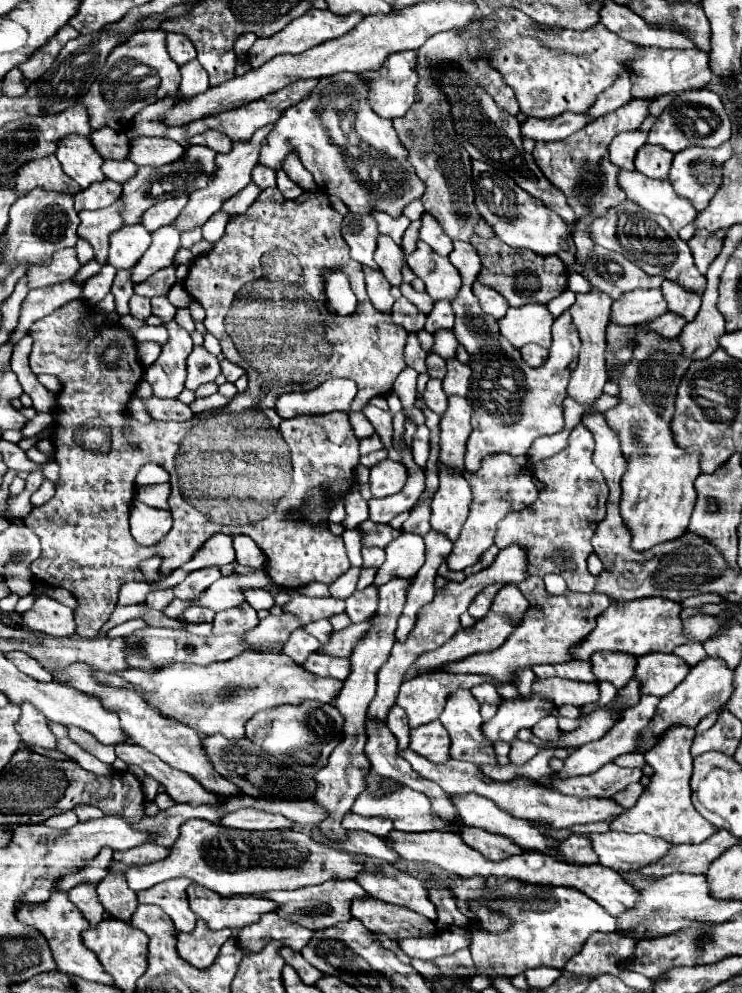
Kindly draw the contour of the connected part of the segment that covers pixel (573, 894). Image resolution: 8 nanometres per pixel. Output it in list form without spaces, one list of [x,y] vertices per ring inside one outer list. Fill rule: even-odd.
[[[452,878],[450,890],[458,898],[458,906],[462,912],[468,914],[468,920],[474,920],[470,912],[470,904],[486,904],[486,908],[492,908],[498,912],[502,918],[508,918],[508,928],[504,932],[476,932],[472,934],[472,960],[474,966],[480,972],[498,972],[506,976],[516,976],[524,974],[526,968],[538,968],[538,966],[554,966],[554,968],[564,968],[564,964],[582,950],[584,942],[588,940],[590,934],[594,932],[614,932],[616,920],[594,900],[590,900],[584,892],[578,892],[574,888],[566,886],[540,886],[540,884],[518,884],[518,880],[462,880],[462,878]]]

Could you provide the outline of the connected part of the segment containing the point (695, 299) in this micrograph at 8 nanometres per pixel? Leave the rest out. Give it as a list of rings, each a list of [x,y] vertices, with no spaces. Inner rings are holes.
[[[664,280],[662,284],[662,296],[666,296],[666,304],[668,304],[668,312],[682,316],[686,322],[694,320],[696,312],[700,310],[700,296],[682,288],[676,282]]]

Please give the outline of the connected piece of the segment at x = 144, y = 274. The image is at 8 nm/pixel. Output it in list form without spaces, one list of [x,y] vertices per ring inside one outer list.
[[[172,226],[166,228],[158,228],[152,234],[152,244],[146,250],[146,254],[140,258],[140,262],[130,270],[130,278],[134,280],[134,284],[144,282],[146,278],[150,278],[154,272],[158,272],[160,268],[166,268],[172,264],[174,254],[180,246],[178,242],[178,230],[174,230]]]

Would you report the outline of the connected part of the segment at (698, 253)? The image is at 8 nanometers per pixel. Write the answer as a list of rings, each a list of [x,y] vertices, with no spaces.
[[[698,230],[696,236],[692,240],[688,240],[698,272],[706,274],[708,266],[714,262],[714,258],[718,256],[718,252],[722,248],[724,236],[726,236],[726,230],[712,232],[712,234],[710,232],[704,232],[704,230]]]

